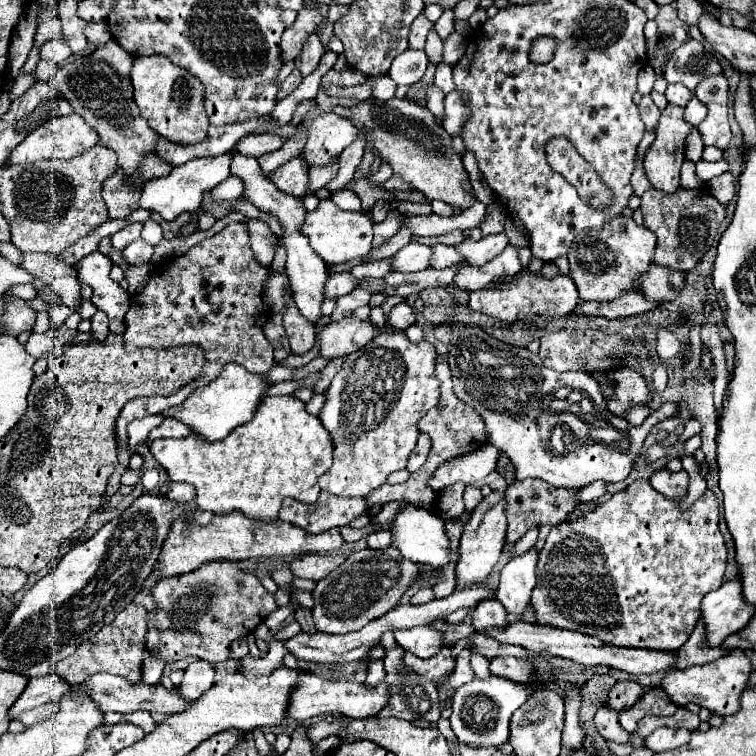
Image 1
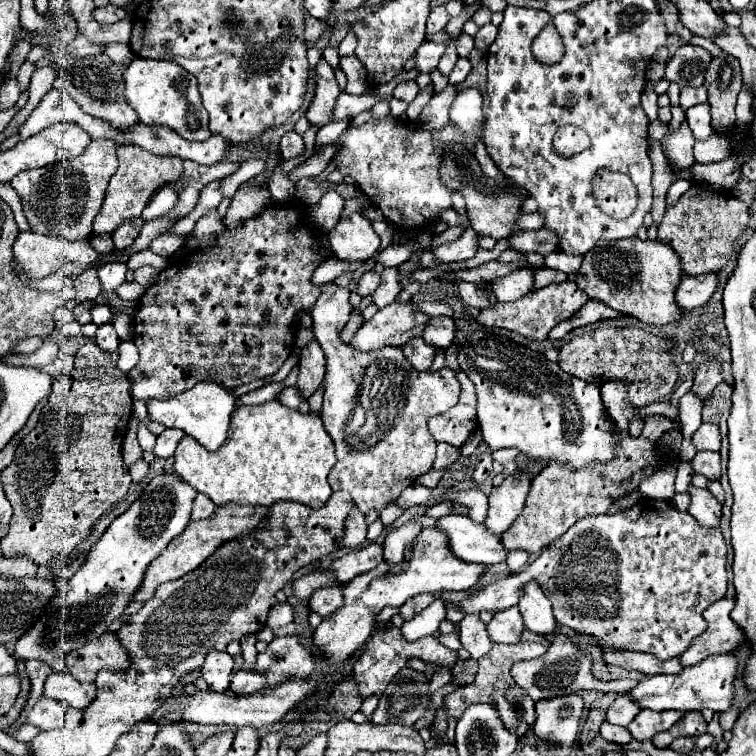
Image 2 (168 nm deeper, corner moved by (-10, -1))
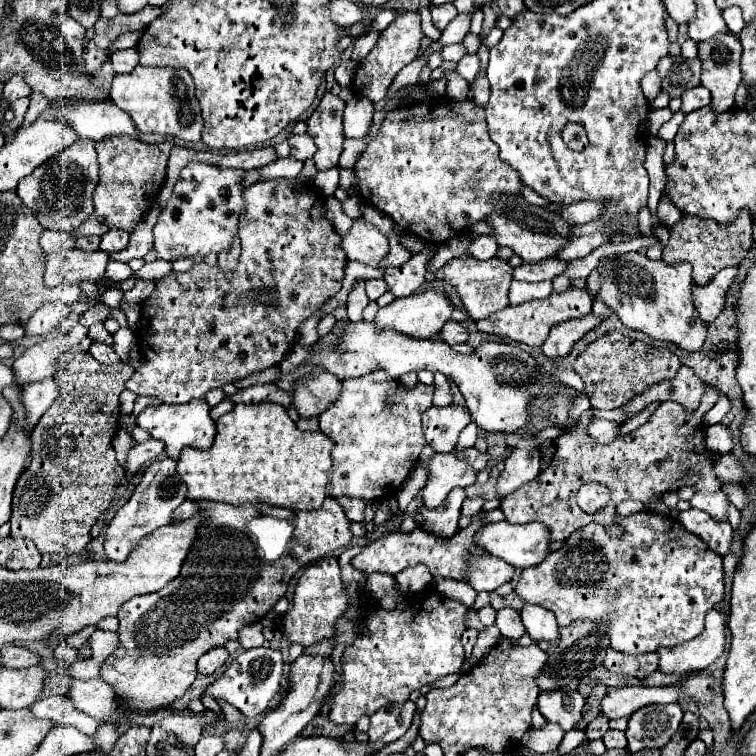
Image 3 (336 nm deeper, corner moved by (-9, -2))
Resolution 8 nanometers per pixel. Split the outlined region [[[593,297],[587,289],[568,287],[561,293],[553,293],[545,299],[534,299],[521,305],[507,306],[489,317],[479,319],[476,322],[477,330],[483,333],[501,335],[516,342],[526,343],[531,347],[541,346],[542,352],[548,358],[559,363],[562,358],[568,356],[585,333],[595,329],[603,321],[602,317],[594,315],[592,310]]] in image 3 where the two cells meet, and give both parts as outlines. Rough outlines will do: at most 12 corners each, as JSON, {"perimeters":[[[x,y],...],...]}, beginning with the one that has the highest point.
{"perimeters":[[[587,289],[507,306],[478,331],[541,346],[555,325],[585,317]],[[585,317],[555,325],[542,352],[559,363],[602,317]]]}

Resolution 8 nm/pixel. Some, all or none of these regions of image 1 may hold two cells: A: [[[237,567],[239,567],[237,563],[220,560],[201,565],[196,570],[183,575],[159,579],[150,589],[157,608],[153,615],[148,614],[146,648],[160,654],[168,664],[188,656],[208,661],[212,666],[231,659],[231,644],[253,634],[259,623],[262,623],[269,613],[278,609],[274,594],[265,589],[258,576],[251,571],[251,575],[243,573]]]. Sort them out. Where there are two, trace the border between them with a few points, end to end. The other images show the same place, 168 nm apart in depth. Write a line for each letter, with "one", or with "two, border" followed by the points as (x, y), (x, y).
A: one

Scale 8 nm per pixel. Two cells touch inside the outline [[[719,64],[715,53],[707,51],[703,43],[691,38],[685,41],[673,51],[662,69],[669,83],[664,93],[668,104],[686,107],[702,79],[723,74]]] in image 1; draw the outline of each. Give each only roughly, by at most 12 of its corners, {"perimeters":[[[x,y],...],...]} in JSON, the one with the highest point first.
{"perimeters":[[[689,38],[662,73],[694,92],[702,79],[723,74],[715,53]],[[680,83],[667,85],[668,104],[683,108],[694,92]]]}

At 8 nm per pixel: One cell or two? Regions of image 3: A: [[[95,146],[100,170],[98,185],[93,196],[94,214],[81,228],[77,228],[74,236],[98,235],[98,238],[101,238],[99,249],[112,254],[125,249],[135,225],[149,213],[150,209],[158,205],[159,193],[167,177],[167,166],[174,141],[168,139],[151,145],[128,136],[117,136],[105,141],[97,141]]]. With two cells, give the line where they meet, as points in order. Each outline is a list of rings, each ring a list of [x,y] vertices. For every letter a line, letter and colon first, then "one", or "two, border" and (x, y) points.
A: two, border (130, 232), (119, 228), (112, 228), (101, 238)

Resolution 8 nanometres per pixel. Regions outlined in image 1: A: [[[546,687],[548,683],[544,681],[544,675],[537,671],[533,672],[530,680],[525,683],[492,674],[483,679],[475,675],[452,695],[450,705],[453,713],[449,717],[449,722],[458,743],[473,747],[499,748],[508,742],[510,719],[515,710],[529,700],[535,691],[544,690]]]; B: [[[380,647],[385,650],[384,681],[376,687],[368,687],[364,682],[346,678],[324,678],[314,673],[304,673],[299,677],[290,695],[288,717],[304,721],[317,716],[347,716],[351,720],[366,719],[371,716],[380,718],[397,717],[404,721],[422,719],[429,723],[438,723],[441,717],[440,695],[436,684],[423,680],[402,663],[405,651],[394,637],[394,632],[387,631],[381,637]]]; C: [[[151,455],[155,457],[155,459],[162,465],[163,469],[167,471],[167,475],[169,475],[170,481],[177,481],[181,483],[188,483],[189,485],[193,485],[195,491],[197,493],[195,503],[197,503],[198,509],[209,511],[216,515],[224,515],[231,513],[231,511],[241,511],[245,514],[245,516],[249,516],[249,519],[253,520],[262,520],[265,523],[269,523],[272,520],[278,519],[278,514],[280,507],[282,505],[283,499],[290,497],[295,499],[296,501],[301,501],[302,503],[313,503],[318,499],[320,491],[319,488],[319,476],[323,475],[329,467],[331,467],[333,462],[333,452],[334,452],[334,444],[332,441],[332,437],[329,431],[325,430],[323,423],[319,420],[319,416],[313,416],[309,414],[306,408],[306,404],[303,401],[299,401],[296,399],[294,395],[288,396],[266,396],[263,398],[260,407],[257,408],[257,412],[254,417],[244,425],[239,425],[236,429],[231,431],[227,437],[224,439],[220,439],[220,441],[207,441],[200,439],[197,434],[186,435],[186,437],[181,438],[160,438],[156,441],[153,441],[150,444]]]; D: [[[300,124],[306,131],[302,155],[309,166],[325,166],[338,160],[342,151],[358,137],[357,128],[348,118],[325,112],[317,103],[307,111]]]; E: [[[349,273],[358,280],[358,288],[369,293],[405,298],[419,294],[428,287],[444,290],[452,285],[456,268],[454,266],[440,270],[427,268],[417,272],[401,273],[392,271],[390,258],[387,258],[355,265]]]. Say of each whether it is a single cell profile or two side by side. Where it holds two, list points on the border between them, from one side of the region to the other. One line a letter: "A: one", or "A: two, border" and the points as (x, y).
A: one
B: two, border (384, 681), (388, 685), (389, 695), (388, 700), (378, 711), (378, 715)
C: one
D: one
E: two, border (391, 271), (382, 277), (364, 277), (358, 280)

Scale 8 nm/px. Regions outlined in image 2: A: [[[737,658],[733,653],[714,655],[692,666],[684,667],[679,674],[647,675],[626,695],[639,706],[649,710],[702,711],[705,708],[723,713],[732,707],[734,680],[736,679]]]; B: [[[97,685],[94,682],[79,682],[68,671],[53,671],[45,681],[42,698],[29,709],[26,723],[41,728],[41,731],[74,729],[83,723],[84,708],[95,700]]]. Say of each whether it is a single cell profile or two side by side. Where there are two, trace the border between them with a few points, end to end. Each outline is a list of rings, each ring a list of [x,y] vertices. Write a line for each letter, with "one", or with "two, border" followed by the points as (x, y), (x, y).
A: one
B: two, border (42, 697), (51, 697), (72, 707), (80, 708), (83, 711)

